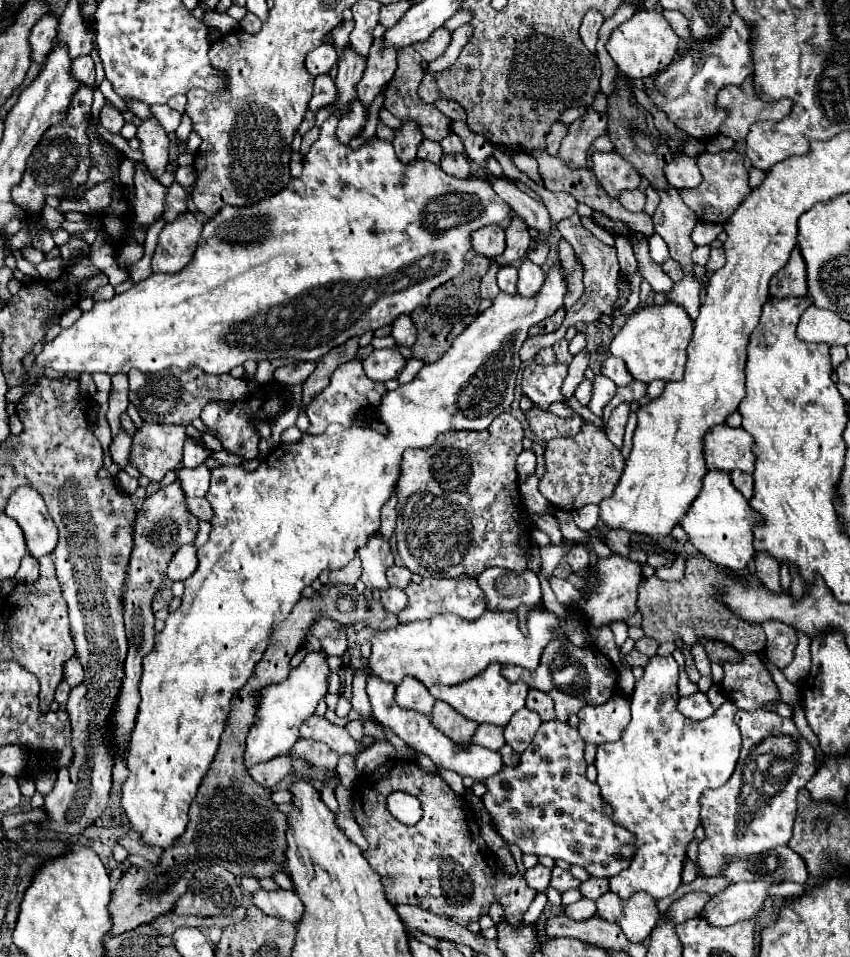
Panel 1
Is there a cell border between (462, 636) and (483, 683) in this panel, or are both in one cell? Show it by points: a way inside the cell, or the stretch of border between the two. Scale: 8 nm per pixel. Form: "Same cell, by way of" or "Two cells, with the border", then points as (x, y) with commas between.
Two cells, with the border (427, 688), (433, 685), (455, 686), (457, 683), (468, 681), (470, 678), (477, 676), (490, 664), (503, 664)

